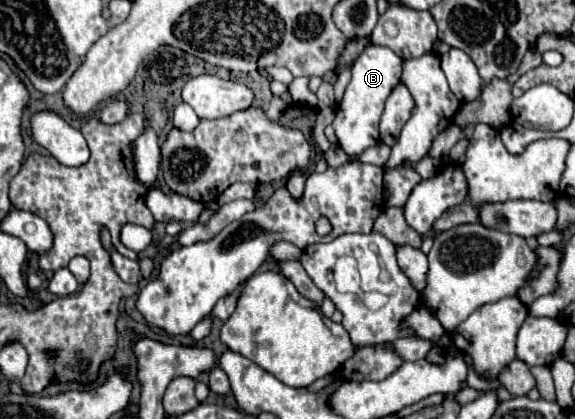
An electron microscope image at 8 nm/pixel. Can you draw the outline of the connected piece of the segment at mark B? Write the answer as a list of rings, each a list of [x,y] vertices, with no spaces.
[[[367,45],[365,51],[355,59],[351,67],[353,79],[345,89],[345,95],[337,107],[337,115],[333,121],[333,129],[345,153],[359,155],[367,147],[379,143],[379,119],[387,97],[401,81],[401,63],[403,59],[399,55],[395,55],[389,47],[381,45]]]

